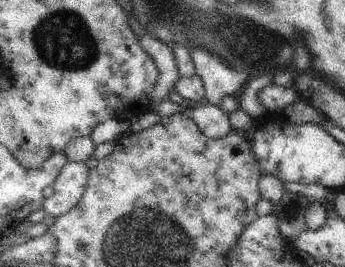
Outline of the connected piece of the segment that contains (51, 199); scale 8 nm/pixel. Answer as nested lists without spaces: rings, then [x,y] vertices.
[[[68,162],[47,192],[44,210],[57,218],[76,207],[88,187],[90,170],[86,162]]]

